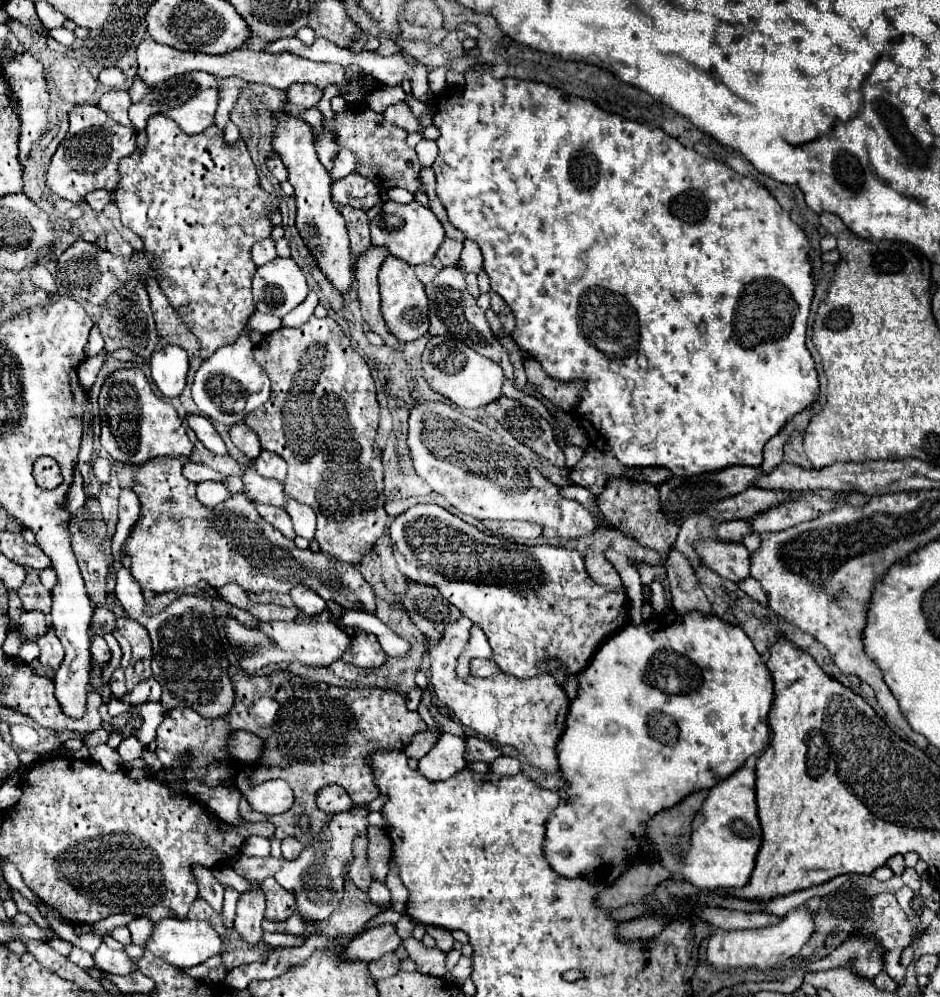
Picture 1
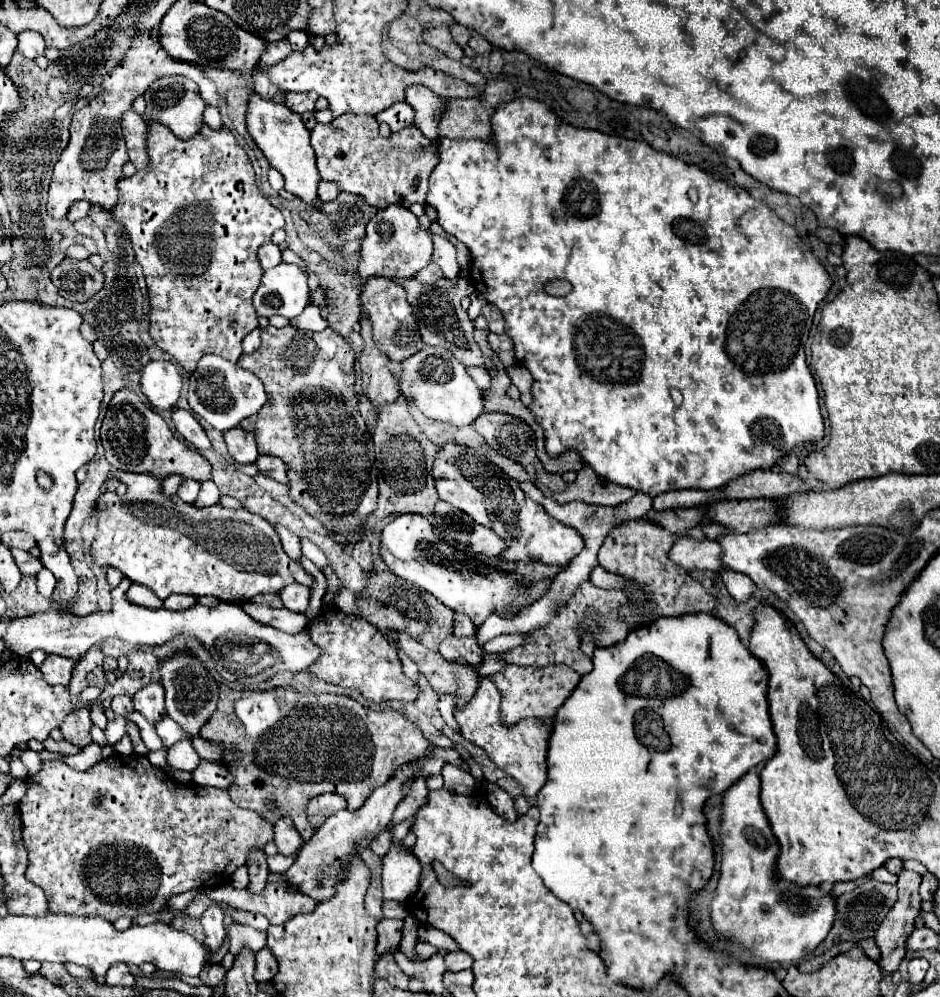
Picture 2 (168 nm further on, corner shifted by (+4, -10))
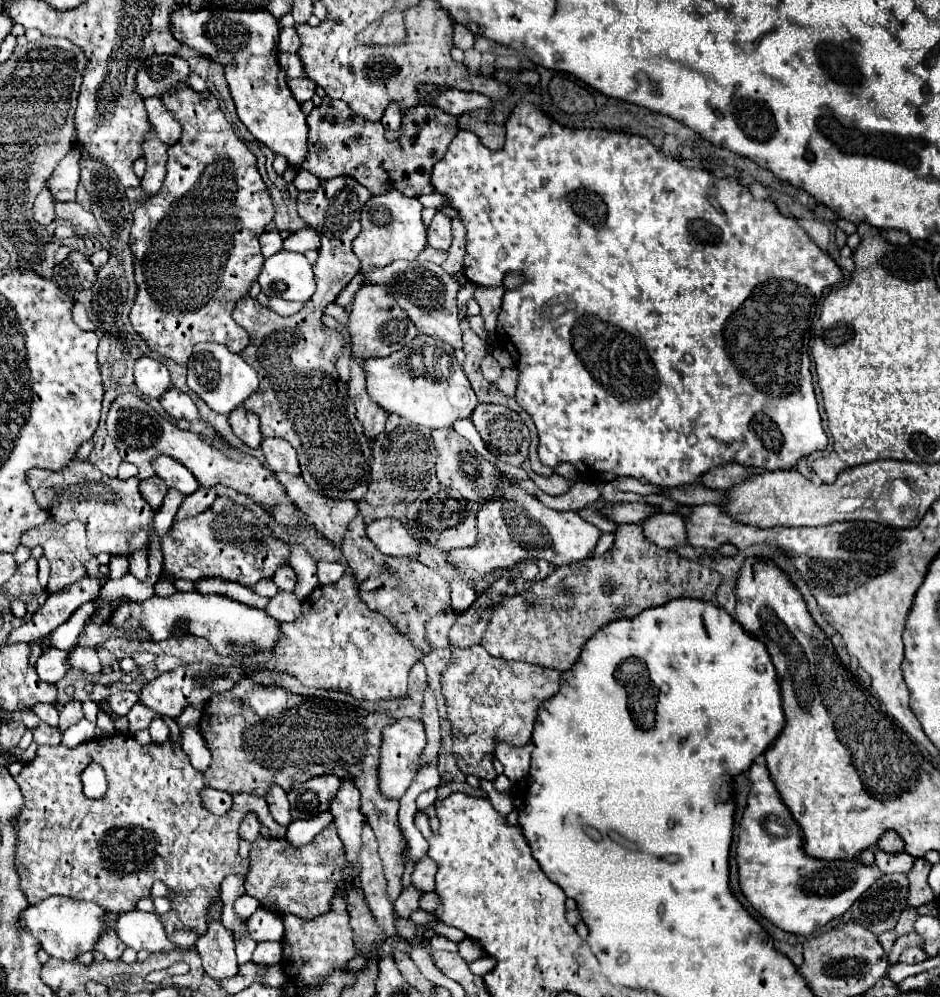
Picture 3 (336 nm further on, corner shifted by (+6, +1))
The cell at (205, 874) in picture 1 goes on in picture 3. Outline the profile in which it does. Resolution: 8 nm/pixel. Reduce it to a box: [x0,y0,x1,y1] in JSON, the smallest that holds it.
[195,920,239,980]

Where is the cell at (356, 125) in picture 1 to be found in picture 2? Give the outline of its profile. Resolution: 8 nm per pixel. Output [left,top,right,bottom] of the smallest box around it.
[311,113,437,209]

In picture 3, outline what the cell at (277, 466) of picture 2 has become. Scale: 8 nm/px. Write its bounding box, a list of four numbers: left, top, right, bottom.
[261,438,299,474]

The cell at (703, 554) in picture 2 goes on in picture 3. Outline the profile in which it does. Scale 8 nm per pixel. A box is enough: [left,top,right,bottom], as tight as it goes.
[641,512,685,550]

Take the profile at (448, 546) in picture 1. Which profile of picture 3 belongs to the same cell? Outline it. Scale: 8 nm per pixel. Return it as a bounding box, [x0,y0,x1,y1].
[365,518,417,556]

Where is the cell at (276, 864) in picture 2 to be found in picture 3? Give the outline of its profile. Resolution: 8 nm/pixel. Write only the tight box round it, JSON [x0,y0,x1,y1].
[287,812,331,846]

